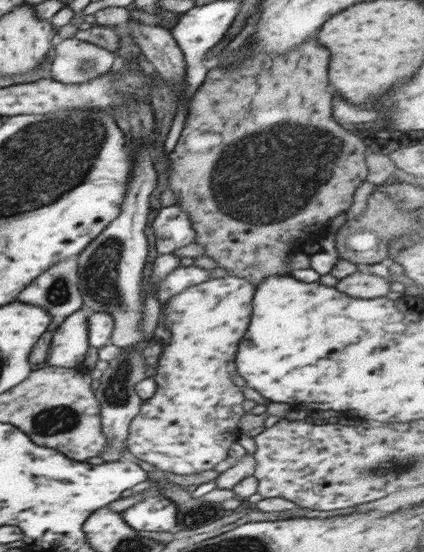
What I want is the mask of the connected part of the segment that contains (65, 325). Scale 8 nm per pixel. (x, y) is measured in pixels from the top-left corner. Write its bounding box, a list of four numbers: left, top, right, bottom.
[47,309,90,367]

